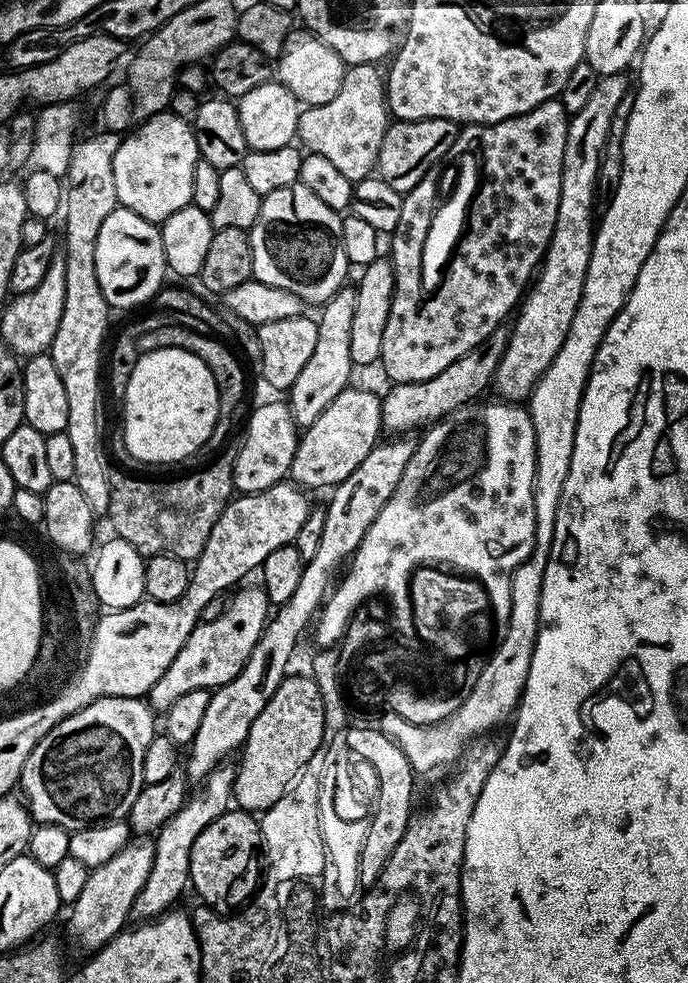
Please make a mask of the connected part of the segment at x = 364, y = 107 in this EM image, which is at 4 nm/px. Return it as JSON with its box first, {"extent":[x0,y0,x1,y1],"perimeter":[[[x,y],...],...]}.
{"extent":[296,64,390,182],"perimeter":[[[376,64],[351,65],[344,73],[342,86],[338,86],[338,94],[330,102],[313,104],[301,111],[296,131],[299,143],[308,152],[327,158],[353,182],[373,175],[378,150],[390,123],[386,80],[378,69]]]}

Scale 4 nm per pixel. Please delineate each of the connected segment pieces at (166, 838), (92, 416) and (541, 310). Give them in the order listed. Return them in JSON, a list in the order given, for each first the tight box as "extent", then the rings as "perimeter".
[{"extent":[131,764,236,922],"perimeter":[[[221,764],[205,780],[199,781],[189,791],[178,814],[171,816],[155,833],[154,862],[150,866],[150,878],[146,878],[146,886],[142,886],[142,890],[138,890],[138,898],[134,898],[131,914],[133,921],[147,922],[163,916],[184,891],[189,891],[190,850],[194,842],[198,842],[198,834],[202,834],[202,830],[206,830],[206,826],[210,826],[210,822],[217,820],[223,812],[229,811],[234,800],[232,784],[236,780],[236,768],[230,764]]]},{"extent":[50,130,122,514],"perimeter":[[[103,130],[97,131],[97,136],[92,136],[89,140],[81,139],[76,147],[72,150],[72,157],[70,158],[70,166],[68,167],[68,175],[66,177],[66,187],[64,190],[64,203],[66,204],[66,218],[62,225],[64,231],[64,244],[62,240],[62,251],[65,256],[66,268],[66,298],[63,303],[62,318],[58,325],[58,332],[53,338],[50,347],[50,355],[54,366],[58,370],[58,378],[62,378],[62,386],[66,389],[66,410],[68,411],[68,426],[67,433],[70,442],[74,446],[74,474],[76,479],[74,483],[78,486],[78,490],[82,490],[82,494],[86,494],[86,502],[90,502],[93,513],[104,514],[108,511],[108,503],[110,502],[110,482],[108,481],[108,473],[110,471],[109,465],[104,465],[104,456],[100,453],[100,351],[104,348],[104,335],[108,332],[108,315],[110,309],[106,298],[102,294],[102,286],[98,286],[98,266],[94,266],[94,250],[98,242],[98,234],[102,230],[102,222],[106,222],[106,218],[110,218],[110,214],[118,207],[116,199],[118,198],[118,190],[114,190],[114,156],[118,154],[118,148],[122,139],[119,132],[106,132]]]},{"extent":[491,74,630,402],"perimeter":[[[624,74],[601,76],[586,106],[582,106],[582,110],[575,112],[568,121],[566,154],[562,158],[562,194],[558,202],[554,234],[545,247],[544,259],[511,321],[508,345],[491,383],[494,392],[496,388],[495,395],[509,402],[527,401],[550,362],[554,362],[554,354],[562,350],[562,342],[566,342],[566,330],[570,330],[570,322],[574,322],[574,310],[578,310],[586,270],[590,266],[594,235],[592,211],[598,207],[598,166],[602,162],[606,138],[610,134],[610,122],[614,122],[614,110],[618,110],[618,102],[625,100],[630,92],[626,77]]]}]

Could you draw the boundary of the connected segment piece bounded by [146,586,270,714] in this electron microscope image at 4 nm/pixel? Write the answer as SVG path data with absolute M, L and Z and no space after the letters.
M263 587L243 588L231 593L232 601L230 598L225 603L218 618L197 624L186 638L182 650L175 655L174 662L170 663L162 678L149 690L146 699L157 713L167 712L170 706L174 706L174 702L178 702L178 698L182 698L182 694L190 694L190 690L221 688L239 674L242 666L246 666L264 632L264 625L270 619L270 605Z

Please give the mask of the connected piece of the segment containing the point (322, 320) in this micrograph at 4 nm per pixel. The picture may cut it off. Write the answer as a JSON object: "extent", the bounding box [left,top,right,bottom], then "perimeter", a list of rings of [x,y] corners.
{"extent":[286,286,357,429],"perimeter":[[[345,286],[337,290],[327,302],[319,309],[320,316],[316,320],[318,326],[318,343],[314,346],[314,354],[310,354],[310,359],[306,361],[306,366],[302,366],[302,374],[294,378],[290,391],[287,393],[286,403],[292,410],[292,417],[295,418],[297,425],[301,429],[309,428],[342,394],[342,390],[349,387],[354,371],[354,365],[350,358],[350,329],[354,322],[354,306],[356,305],[357,289],[351,286]]]}

